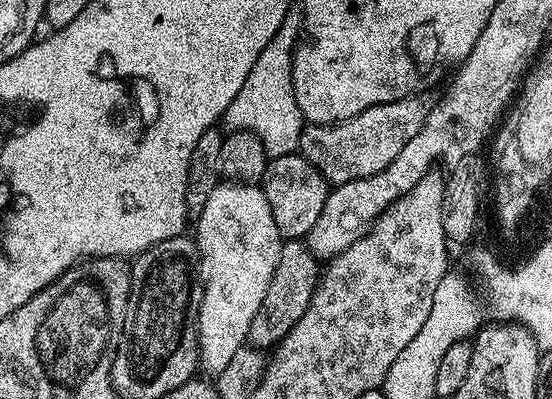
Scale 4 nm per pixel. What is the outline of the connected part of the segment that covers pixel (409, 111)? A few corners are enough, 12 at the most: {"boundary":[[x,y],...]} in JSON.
{"boundary":[[414,95],[331,125],[298,150],[333,187],[379,175],[435,101]]}

